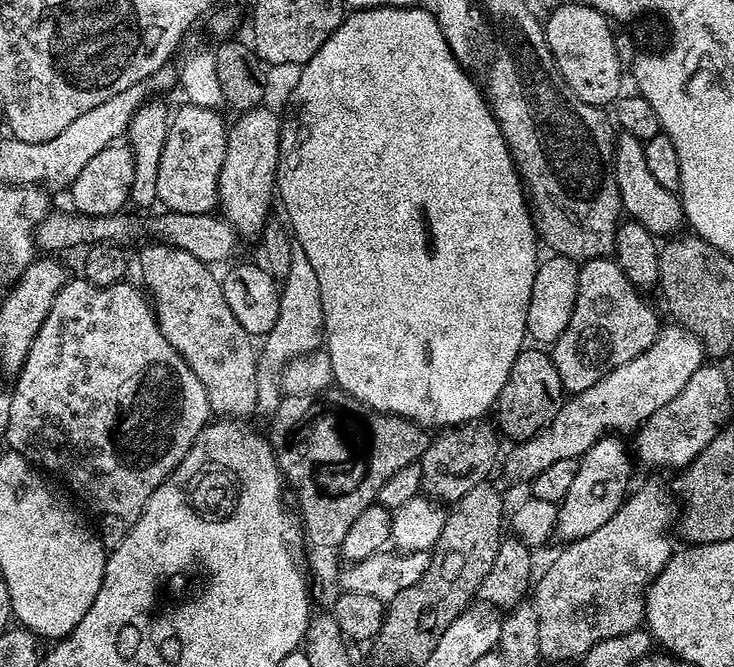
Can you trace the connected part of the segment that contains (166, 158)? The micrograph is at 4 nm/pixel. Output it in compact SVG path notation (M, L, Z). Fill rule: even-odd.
M181 103L177 112L173 111L168 126L168 137L162 148L161 162L158 163L157 201L167 211L182 214L211 213L217 207L220 199L220 175L226 158L229 125L219 115L217 109L207 109L190 103Z

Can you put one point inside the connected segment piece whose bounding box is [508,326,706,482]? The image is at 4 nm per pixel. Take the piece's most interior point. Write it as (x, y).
(622, 402)

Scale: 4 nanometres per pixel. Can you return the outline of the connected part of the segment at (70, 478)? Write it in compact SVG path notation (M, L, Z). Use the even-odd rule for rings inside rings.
M70 282L65 284L55 296L50 313L46 316L46 322L42 322L30 346L30 354L15 377L15 380L17 379L16 388L11 389L12 402L7 447L21 452L26 459L39 466L45 473L57 472L72 487L71 495L80 496L79 503L85 509L88 507L92 511L91 519L98 529L100 539L105 545L115 546L122 542L122 538L126 538L134 522L142 518L142 510L146 510L150 502L150 494L154 494L154 490L158 490L158 486L162 486L165 478L180 465L182 458L186 458L186 454L194 446L196 439L200 437L200 431L205 424L209 423L210 409L206 398L206 386L198 382L198 374L190 370L182 354L178 354L178 350L174 350L174 346L166 342L166 338L161 333L160 324L156 320L155 311L142 292L142 295L138 292L134 293L132 302L74 302L73 286L74 284Z

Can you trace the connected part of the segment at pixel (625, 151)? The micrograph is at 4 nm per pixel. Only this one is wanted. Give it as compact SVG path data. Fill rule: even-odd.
M620 132L616 137L616 152L612 156L612 168L616 171L621 209L631 219L646 226L646 230L650 230L657 238L675 237L685 227L684 207L680 205L679 195L666 190L666 186L656 181L646 166L643 140Z

